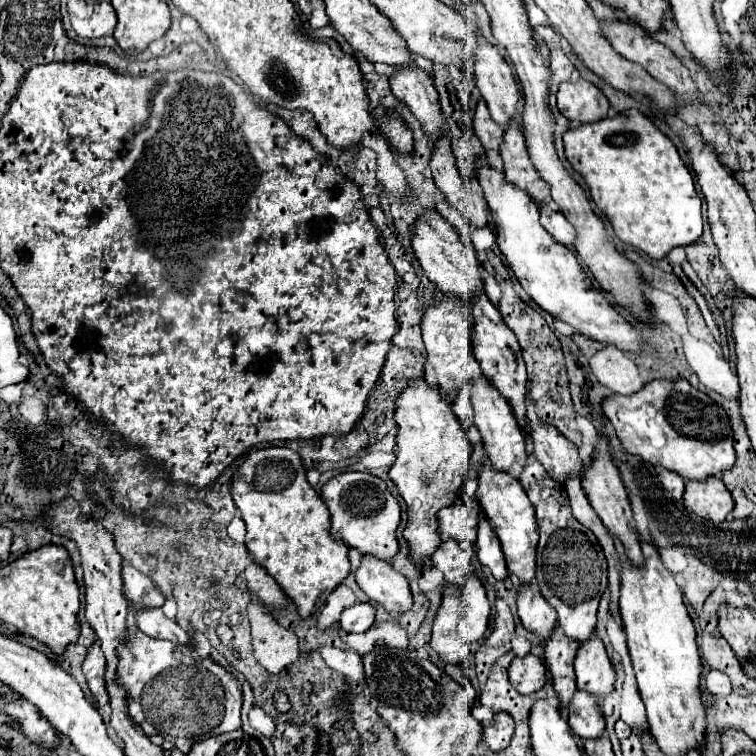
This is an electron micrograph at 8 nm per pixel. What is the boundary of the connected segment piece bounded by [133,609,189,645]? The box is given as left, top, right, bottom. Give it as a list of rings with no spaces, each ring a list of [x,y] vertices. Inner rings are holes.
[[[143,609],[143,611],[137,611],[133,617],[135,617],[137,627],[149,637],[173,641],[173,643],[179,643],[179,645],[189,643],[189,637],[181,629],[181,625],[177,621],[165,617],[161,609]]]

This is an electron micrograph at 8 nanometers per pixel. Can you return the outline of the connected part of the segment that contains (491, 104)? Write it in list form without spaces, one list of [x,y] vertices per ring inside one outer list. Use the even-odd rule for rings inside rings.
[[[483,35],[477,37],[473,59],[475,83],[491,111],[491,117],[497,125],[507,127],[519,115],[519,89],[513,71],[507,61],[497,53],[497,49],[485,41]]]

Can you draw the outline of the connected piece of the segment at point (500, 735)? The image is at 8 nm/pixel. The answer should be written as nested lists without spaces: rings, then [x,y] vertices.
[[[497,713],[493,719],[483,721],[483,741],[491,751],[503,751],[513,737],[513,719],[507,713]]]

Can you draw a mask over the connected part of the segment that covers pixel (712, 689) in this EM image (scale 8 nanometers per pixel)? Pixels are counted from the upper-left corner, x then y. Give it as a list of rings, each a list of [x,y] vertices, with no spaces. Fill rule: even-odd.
[[[709,671],[707,677],[705,677],[705,687],[715,697],[725,697],[725,695],[731,693],[729,677],[725,673],[721,673],[721,671]]]

